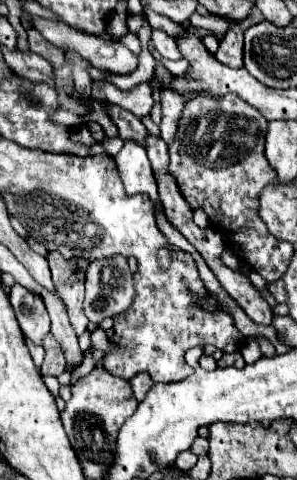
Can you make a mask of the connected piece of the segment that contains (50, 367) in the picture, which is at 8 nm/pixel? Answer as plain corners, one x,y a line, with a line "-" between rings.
48,334
44,338
44,350
46,350
46,358
44,358
44,364
42,364
42,374
50,374
50,376
60,376
64,370
66,370
66,358
56,342
56,338
52,334

